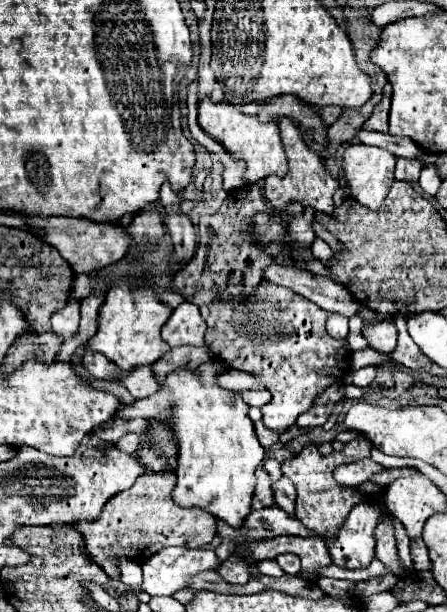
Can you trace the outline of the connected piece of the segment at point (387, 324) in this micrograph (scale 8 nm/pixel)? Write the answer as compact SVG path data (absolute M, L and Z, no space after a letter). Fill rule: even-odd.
M381 321L367 329L363 329L363 337L367 339L369 347L379 353L393 353L397 347L397 327L393 321Z

